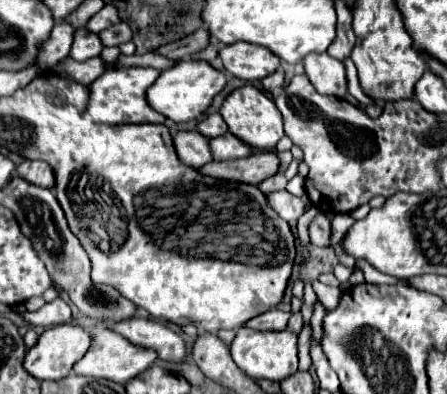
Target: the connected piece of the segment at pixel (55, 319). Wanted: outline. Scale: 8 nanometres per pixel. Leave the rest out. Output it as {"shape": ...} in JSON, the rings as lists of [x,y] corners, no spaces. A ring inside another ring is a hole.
{"shape":[[[56,297],[52,303],[46,303],[42,309],[38,309],[36,312],[25,312],[20,314],[23,320],[30,321],[32,325],[58,325],[58,323],[66,323],[70,321],[70,307],[60,299]]]}

